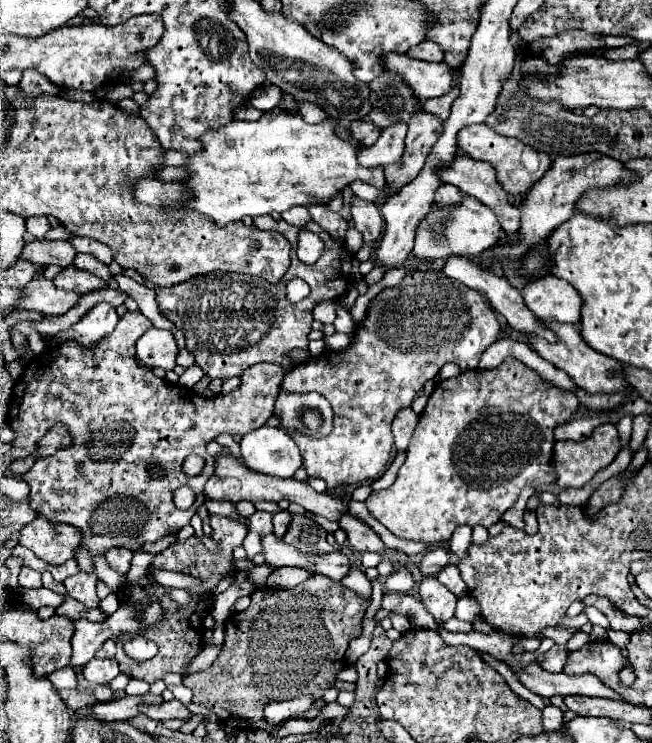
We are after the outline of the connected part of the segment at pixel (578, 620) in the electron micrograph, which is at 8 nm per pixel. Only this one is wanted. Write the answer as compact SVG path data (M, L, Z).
M581 613L577 615L576 617L568 617L564 616L559 624L558 627L564 628L564 627L571 627L576 630L580 630L583 625L585 625L588 622L588 618L584 613Z

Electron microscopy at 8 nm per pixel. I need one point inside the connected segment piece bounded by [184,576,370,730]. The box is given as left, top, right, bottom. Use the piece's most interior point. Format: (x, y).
(287, 643)

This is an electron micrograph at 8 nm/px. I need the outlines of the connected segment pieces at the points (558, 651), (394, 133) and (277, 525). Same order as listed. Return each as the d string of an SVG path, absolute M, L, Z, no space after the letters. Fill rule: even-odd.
M552 646L548 652L544 652L536 658L538 666L546 672L562 672L566 660L568 660L566 646Z
M394 124L390 128L386 128L378 142L370 148L362 148L358 160L362 166L388 166L392 162L400 162L402 154L404 154L404 138L406 138L406 126L402 124Z
M286 510L286 512L276 512L276 514L274 514L274 534L276 534L278 538L284 536L284 532L288 530L290 520L292 520L292 514L290 514L288 510Z

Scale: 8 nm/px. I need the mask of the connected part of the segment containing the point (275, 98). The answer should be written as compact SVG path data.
M274 85L259 86L249 97L249 103L263 111L267 112L277 107L282 98L281 90Z

